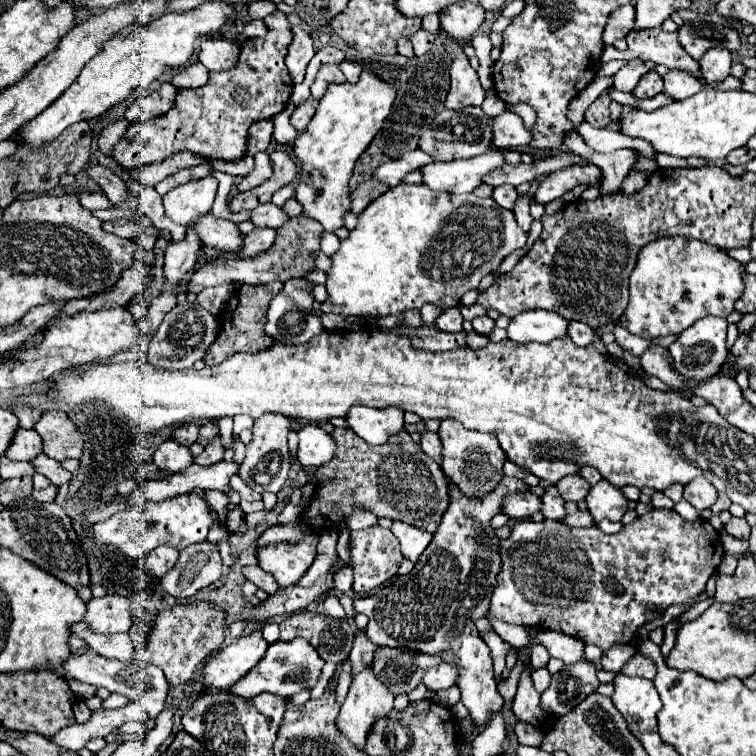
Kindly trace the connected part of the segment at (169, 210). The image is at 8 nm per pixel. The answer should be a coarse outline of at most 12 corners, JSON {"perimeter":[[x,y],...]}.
{"perimeter":[[204,177],[162,197],[166,215],[184,227],[210,213],[218,181]]}

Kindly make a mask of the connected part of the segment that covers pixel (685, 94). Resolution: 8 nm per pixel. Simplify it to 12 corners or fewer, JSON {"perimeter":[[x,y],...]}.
{"perimeter":[[670,71],[664,91],[676,101],[688,99],[702,89],[690,73]]}

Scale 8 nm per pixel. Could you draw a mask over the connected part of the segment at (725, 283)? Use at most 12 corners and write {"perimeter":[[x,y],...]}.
{"perimeter":[[660,237],[638,253],[620,325],[652,339],[728,317],[744,263]]}

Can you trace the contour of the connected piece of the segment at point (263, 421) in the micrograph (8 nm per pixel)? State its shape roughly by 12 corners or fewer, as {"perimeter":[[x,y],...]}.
{"perimeter":[[264,413],[240,477],[278,493],[290,471],[292,417]]}

